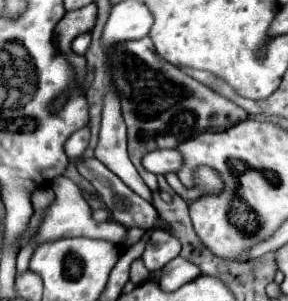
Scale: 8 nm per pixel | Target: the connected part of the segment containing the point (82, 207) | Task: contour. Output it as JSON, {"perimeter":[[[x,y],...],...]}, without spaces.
{"perimeter":[[[56,177],[52,181],[52,189],[56,193],[56,199],[50,205],[50,209],[48,209],[48,213],[46,213],[46,217],[44,217],[44,221],[40,225],[38,237],[32,241],[32,245],[24,247],[18,253],[18,261],[16,261],[16,271],[18,273],[24,273],[28,269],[28,261],[32,257],[32,249],[34,249],[34,245],[38,245],[38,241],[54,241],[54,239],[60,239],[60,237],[80,237],[80,235],[92,237],[92,239],[108,239],[112,243],[124,243],[124,239],[126,239],[126,227],[122,227],[120,223],[116,223],[116,221],[110,221],[110,223],[94,221],[92,209],[86,203],[86,199],[82,197],[82,191],[80,191],[80,187],[74,181],[70,181],[68,177]]]}

